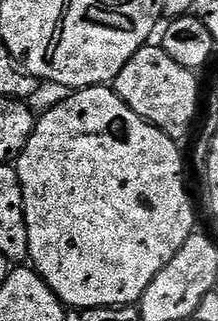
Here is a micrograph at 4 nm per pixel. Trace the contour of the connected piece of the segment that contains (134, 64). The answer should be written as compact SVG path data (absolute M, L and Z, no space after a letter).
M147 44L138 49L136 56L132 56L132 60L124 64L124 68L120 68L112 89L120 96L120 100L124 100L124 104L128 104L128 108L132 108L132 112L136 112L136 116L160 128L169 138L183 140L182 138L189 136L190 129L194 126L194 117L198 114L198 77L195 71L176 64L176 60L172 60L172 56L168 56L161 45Z

